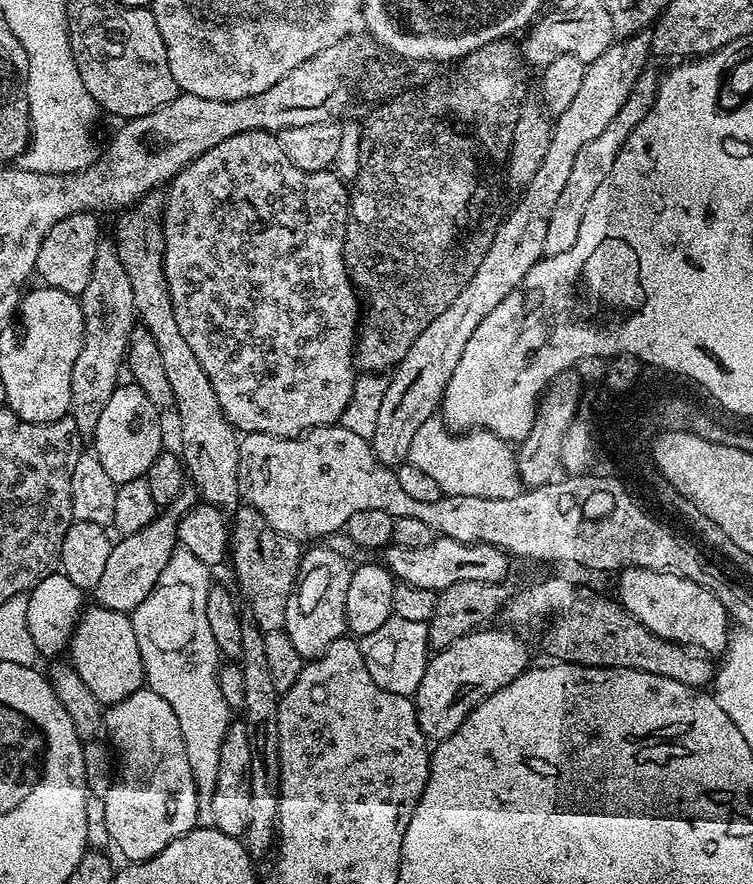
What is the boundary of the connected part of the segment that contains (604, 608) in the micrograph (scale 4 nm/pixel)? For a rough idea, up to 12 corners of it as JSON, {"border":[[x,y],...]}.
{"border":[[564,580],[513,591],[516,630],[548,620],[545,657],[703,689],[707,655],[658,638]]}

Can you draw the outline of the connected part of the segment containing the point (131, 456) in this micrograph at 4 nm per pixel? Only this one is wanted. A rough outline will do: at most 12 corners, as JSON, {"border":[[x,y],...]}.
{"border":[[134,382],[110,394],[94,455],[118,486],[147,477],[161,409]]}

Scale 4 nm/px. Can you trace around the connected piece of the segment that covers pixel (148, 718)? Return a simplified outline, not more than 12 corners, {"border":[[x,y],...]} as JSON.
{"border":[[145,686],[105,707],[103,796],[125,861],[197,827],[174,710]]}

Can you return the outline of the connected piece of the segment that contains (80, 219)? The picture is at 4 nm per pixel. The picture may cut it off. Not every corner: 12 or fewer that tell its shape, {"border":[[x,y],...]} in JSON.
{"border":[[97,213],[54,222],[37,277],[79,298],[101,246]]}

